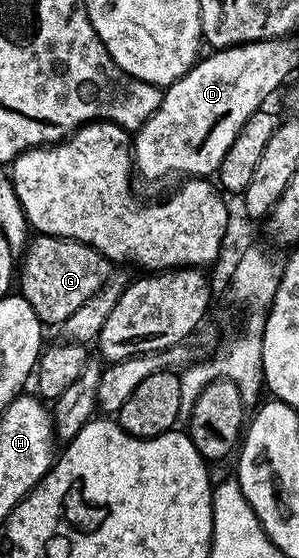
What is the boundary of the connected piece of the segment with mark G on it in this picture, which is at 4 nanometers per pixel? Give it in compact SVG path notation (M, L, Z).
M38 234L31 237L21 255L16 286L28 304L32 304L43 324L60 324L68 320L76 308L81 308L87 300L92 300L92 296L102 291L111 273L110 259L88 244L77 242L75 238L53 238L51 234Z

